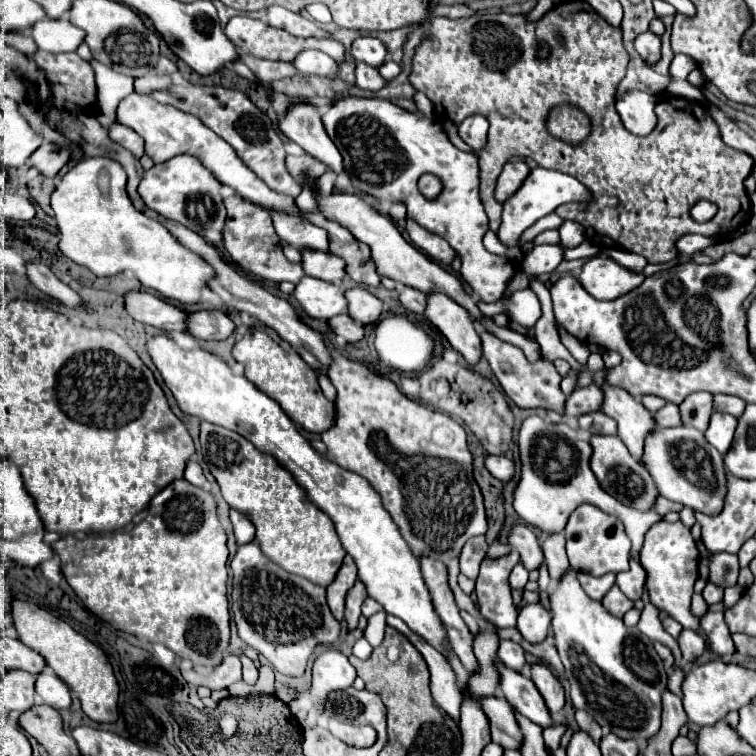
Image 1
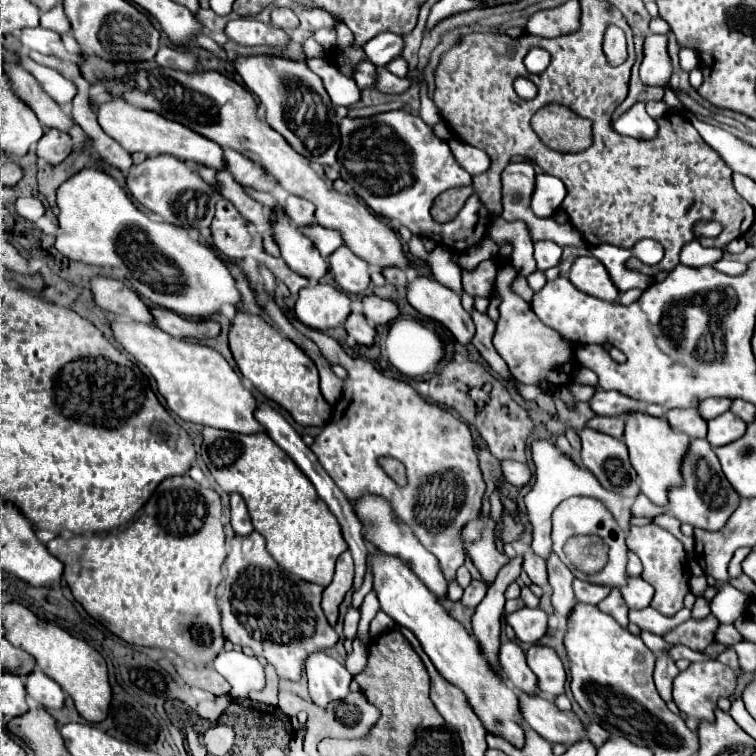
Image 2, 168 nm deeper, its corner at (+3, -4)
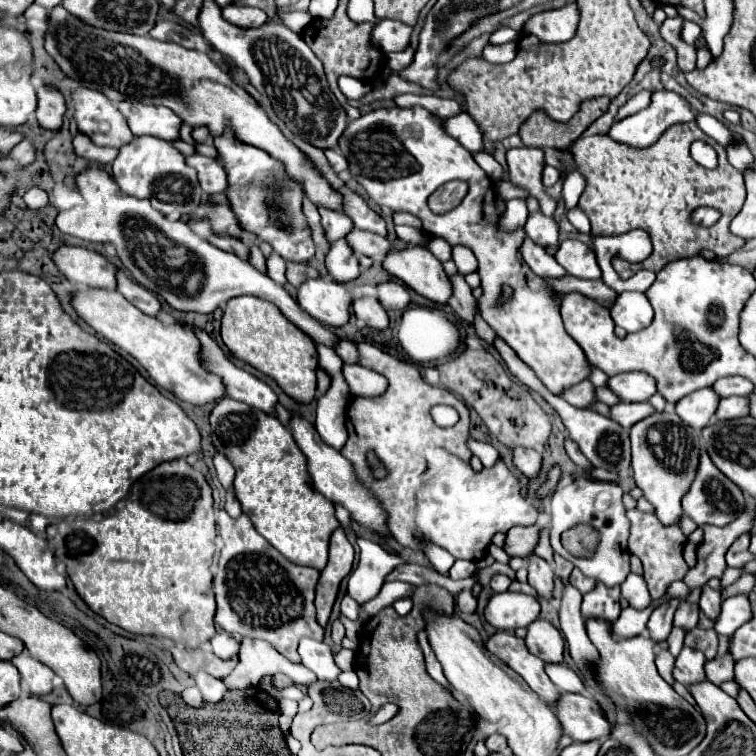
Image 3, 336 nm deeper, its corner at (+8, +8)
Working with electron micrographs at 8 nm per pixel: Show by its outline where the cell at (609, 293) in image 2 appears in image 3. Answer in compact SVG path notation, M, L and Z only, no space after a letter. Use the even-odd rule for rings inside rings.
M564 240L560 242L554 258L564 270L576 278L600 278L600 266L596 262L596 254L592 248L582 244L580 240Z

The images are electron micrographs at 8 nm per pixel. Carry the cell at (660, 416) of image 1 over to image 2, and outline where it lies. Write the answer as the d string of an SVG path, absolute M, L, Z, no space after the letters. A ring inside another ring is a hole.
M687 408L687 410L669 410L665 414L669 426L677 432L683 432L691 438L705 438L705 432L707 432L707 422L701 420L697 408Z

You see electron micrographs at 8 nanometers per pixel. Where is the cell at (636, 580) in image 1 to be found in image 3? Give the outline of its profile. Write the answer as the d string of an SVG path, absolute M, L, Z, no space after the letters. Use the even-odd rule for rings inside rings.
M628 574L628 578L620 584L622 588L622 596L630 602L632 608L636 610L644 610L652 604L652 598L648 594L648 588L644 584L644 578L638 574Z

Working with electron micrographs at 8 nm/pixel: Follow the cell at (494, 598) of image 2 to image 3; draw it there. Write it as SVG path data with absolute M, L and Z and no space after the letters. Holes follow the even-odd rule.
M532 524L532 526L514 526L508 530L508 538L504 544L504 550L508 556L520 556L526 558L534 552L534 546L538 544L542 526Z

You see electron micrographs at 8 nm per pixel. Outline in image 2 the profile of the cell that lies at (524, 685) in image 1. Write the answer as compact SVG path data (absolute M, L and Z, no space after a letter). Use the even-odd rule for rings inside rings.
M521 694L519 712L523 720L549 742L573 744L579 740L579 732L585 730L573 712L561 712L541 694Z

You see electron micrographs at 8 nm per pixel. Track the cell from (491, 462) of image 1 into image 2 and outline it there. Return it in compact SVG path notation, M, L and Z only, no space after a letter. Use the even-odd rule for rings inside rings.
M503 460L501 472L503 472L503 478L513 486L525 486L531 478L527 464L521 464L521 462L515 462L515 460Z

